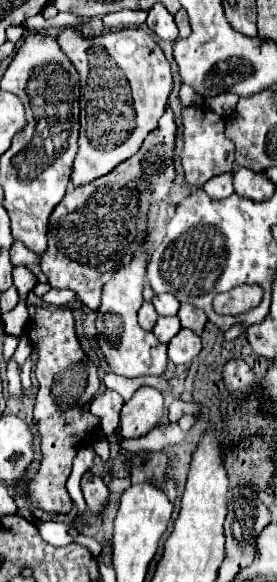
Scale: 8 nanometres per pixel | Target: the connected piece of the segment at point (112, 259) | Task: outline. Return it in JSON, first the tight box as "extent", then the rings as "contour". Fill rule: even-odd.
{"extent":[39,109,175,309],"contour":[[[167,109],[159,119],[157,129],[147,135],[141,149],[131,159],[91,183],[67,191],[49,217],[47,251],[39,255],[39,267],[53,289],[71,289],[89,309],[97,309],[101,303],[101,287],[109,281],[117,265],[125,265],[125,261],[129,261],[137,241],[145,237],[149,227],[149,207],[165,199],[173,185],[173,147],[175,121],[173,113]],[[129,231],[139,231],[135,241],[127,241]],[[117,233],[119,239],[111,241],[109,235]]]}

